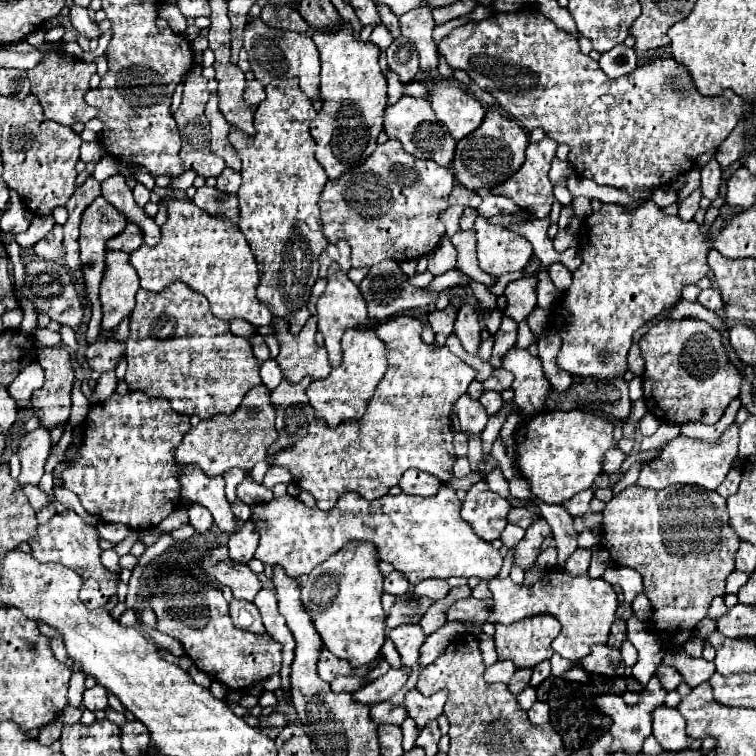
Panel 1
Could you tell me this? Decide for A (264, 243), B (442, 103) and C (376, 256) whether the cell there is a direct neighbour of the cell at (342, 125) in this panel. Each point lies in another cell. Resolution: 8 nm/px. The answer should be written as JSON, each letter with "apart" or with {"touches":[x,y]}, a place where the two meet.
{"A":{"touches":[316,147]},"B":"apart","C":{"touches":[354,166]}}

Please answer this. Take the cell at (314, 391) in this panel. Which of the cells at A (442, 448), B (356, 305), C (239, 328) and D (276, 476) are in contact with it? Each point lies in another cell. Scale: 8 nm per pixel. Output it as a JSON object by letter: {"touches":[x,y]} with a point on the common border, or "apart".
{"A":{"touches":[373,392]},"B":{"touches":[343,334]},"C":"apart","D":"apart"}

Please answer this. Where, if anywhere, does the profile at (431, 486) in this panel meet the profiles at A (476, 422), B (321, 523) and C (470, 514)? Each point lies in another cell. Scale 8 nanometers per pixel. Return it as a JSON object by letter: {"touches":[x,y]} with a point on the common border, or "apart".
{"A":"apart","B":{"touches":[423,495]},"C":"apart"}

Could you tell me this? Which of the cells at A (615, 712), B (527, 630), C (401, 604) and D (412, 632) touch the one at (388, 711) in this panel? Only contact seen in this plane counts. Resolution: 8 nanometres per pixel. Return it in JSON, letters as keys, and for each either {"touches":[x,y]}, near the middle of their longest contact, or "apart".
{"A":"apart","B":"apart","C":"apart","D":{"touches":[395,703]}}

